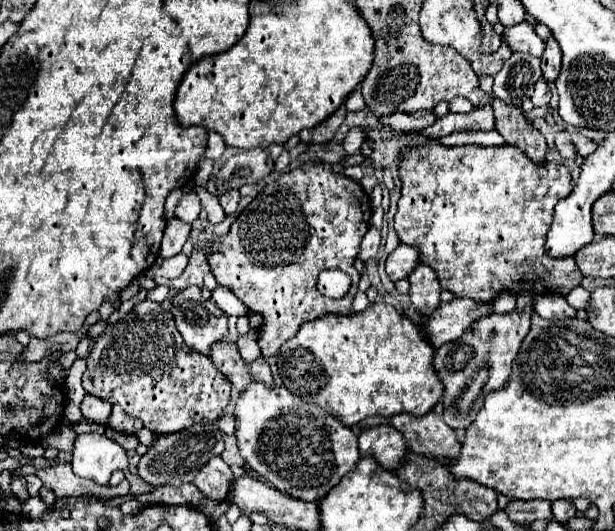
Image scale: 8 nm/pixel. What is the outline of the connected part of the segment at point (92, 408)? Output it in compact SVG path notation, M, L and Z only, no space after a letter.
M86 394L84 400L80 402L80 412L90 422L106 424L106 420L108 420L108 416L112 412L112 406L108 402L104 402L102 398L94 398L94 396Z

